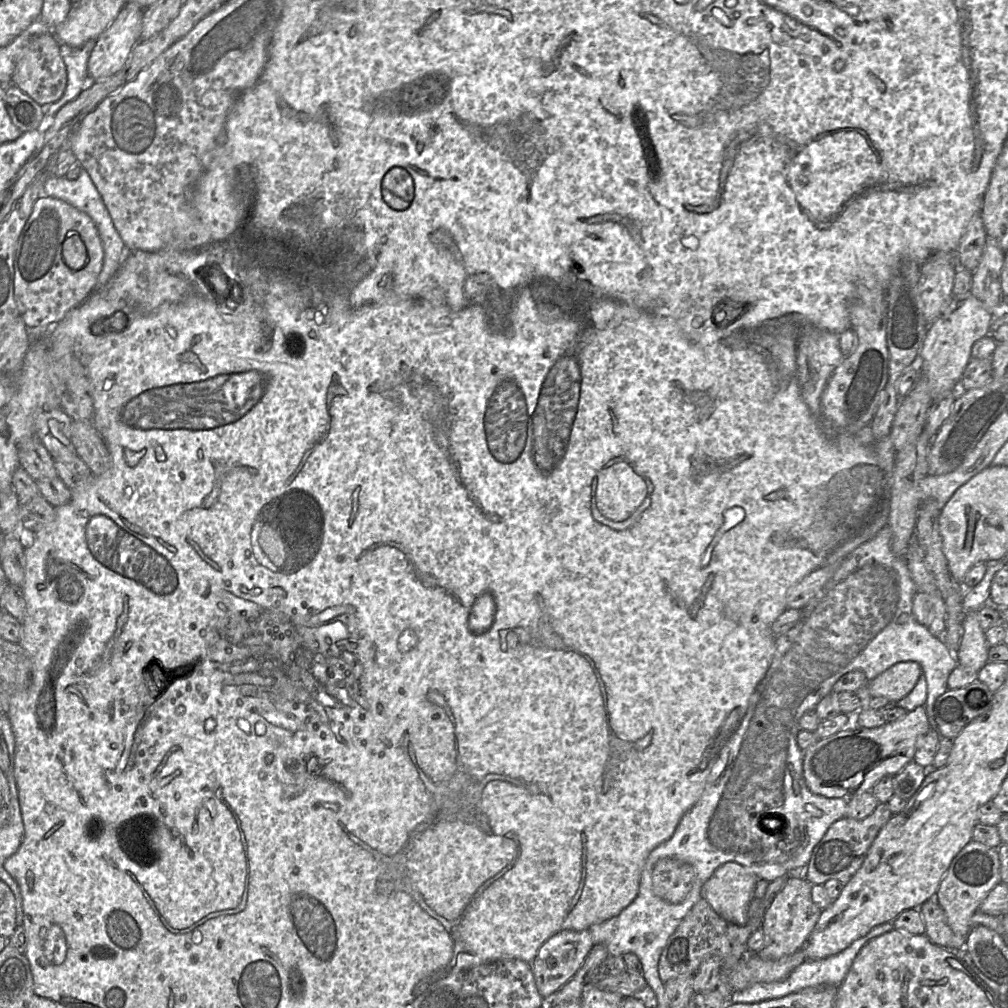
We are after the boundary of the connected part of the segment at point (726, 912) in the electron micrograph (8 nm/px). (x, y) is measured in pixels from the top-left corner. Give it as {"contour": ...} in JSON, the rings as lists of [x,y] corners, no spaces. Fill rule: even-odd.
{"contour":[[[727,862],[703,884],[701,897],[726,921],[745,926],[758,878],[750,869]]]}

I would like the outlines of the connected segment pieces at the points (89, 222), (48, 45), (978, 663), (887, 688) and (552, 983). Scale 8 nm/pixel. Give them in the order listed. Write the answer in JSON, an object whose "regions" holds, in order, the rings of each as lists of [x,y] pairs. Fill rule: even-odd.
{"regions":[[[[41,195],[18,238],[14,255],[14,297],[24,323],[33,338],[40,338],[59,323],[74,307],[84,302],[95,290],[103,267],[104,249],[98,229],[89,215],[54,197]],[[78,235],[86,246],[88,260],[79,270],[70,269],[63,260],[62,247],[67,237]]],[[[53,33],[35,36],[29,40],[16,63],[11,83],[41,106],[52,104],[62,97],[67,84],[67,74],[60,55],[60,43]]],[[[978,611],[966,612],[963,619],[964,634],[955,653],[958,665],[979,672],[988,660],[989,644],[985,630],[980,626]]],[[[899,662],[868,681],[867,685],[872,697],[884,697],[898,701],[913,690],[922,674],[919,663]]],[[[564,930],[549,938],[538,950],[532,962],[532,971],[537,990],[544,1000],[549,1000],[555,992],[564,987],[582,966],[593,947],[589,930]]]]}

